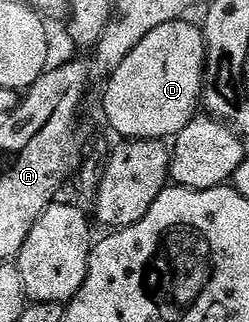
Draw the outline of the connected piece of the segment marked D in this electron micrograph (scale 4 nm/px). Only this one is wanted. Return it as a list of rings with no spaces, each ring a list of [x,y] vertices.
[[[181,20],[162,24],[161,27],[154,29],[148,36],[129,55],[122,60],[122,64],[110,74],[107,79],[108,87],[104,90],[104,114],[108,117],[108,122],[112,125],[112,130],[116,134],[121,134],[124,140],[172,140],[177,134],[182,132],[182,128],[186,128],[186,124],[190,124],[193,118],[197,117],[198,111],[202,106],[202,95],[204,92],[204,68],[206,65],[206,51],[204,48],[204,31],[199,25],[196,26],[191,20]]]

